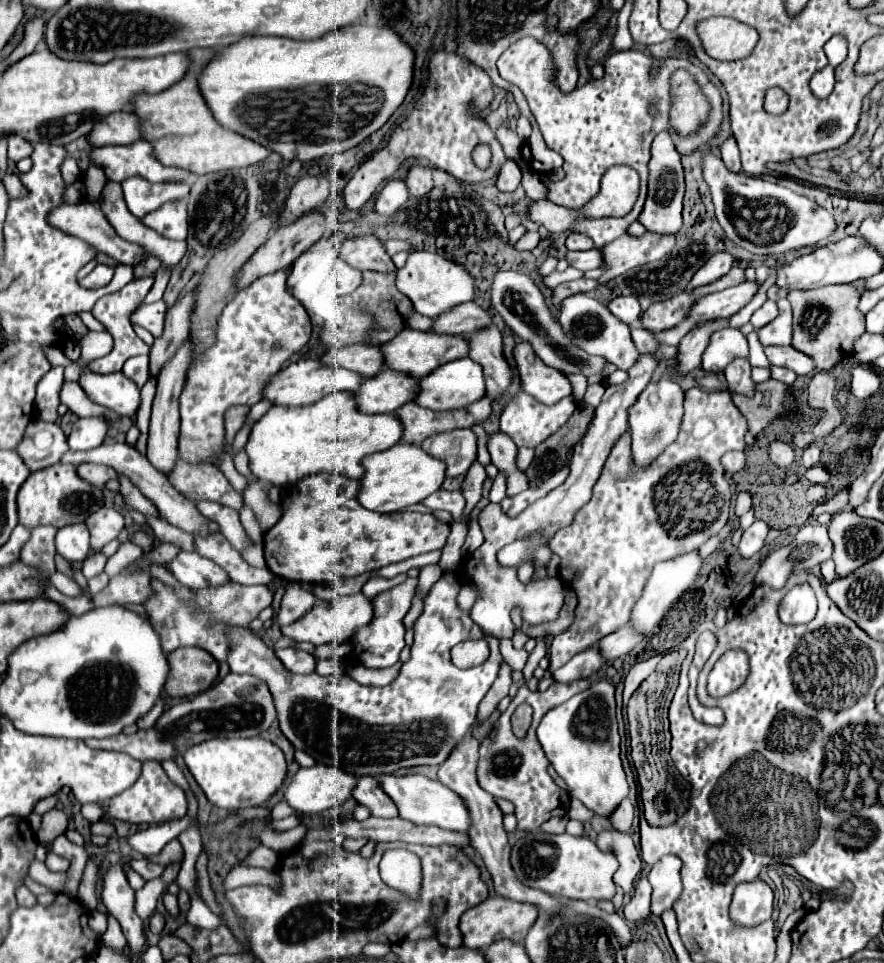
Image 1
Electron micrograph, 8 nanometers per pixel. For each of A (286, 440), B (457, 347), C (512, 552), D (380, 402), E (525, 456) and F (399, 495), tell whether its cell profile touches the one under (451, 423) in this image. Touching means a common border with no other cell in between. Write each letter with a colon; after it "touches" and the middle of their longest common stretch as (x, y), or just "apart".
A: touches (400, 424)
B: apart
C: apart
D: touches (402, 405)
E: apart
F: touches (410, 443)

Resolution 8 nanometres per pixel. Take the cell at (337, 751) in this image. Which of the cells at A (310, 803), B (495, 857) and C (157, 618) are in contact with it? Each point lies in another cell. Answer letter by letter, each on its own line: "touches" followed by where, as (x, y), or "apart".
A: touches (343, 770)
B: touches (453, 750)
C: touches (229, 646)

